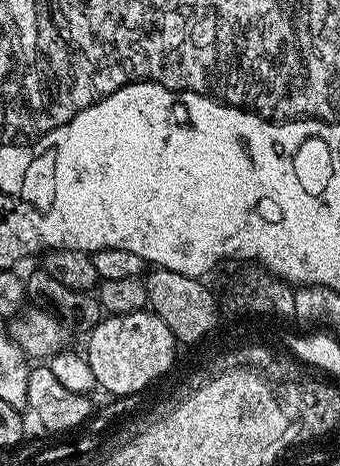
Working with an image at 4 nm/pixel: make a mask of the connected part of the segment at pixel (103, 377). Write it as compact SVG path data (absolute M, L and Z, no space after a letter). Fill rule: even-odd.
M150 310L120 316L107 314L86 337L85 355L98 387L103 387L105 391L111 392L112 397L118 398L121 393L147 383L147 379L167 367L174 339L174 334L168 334L167 328L163 326L163 319Z

